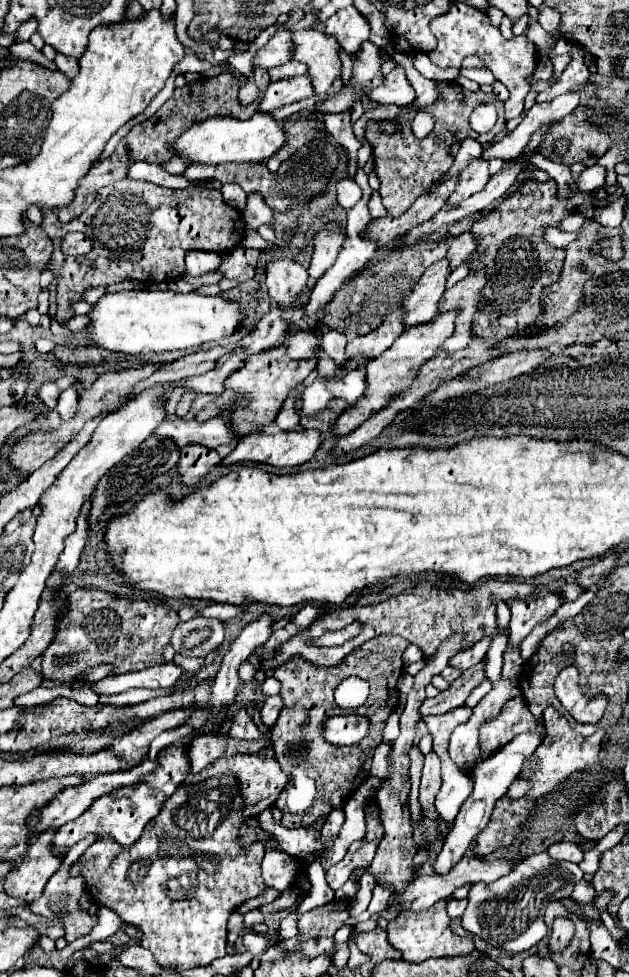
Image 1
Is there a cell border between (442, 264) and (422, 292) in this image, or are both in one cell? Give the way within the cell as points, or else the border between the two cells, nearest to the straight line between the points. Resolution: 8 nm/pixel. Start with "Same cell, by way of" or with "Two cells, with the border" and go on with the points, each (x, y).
Same cell, by way of (434, 279)

